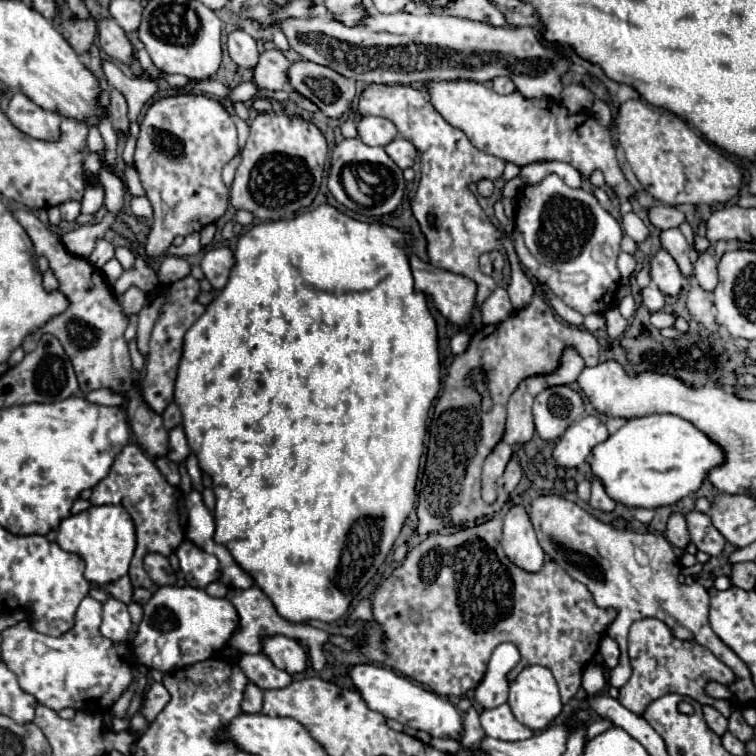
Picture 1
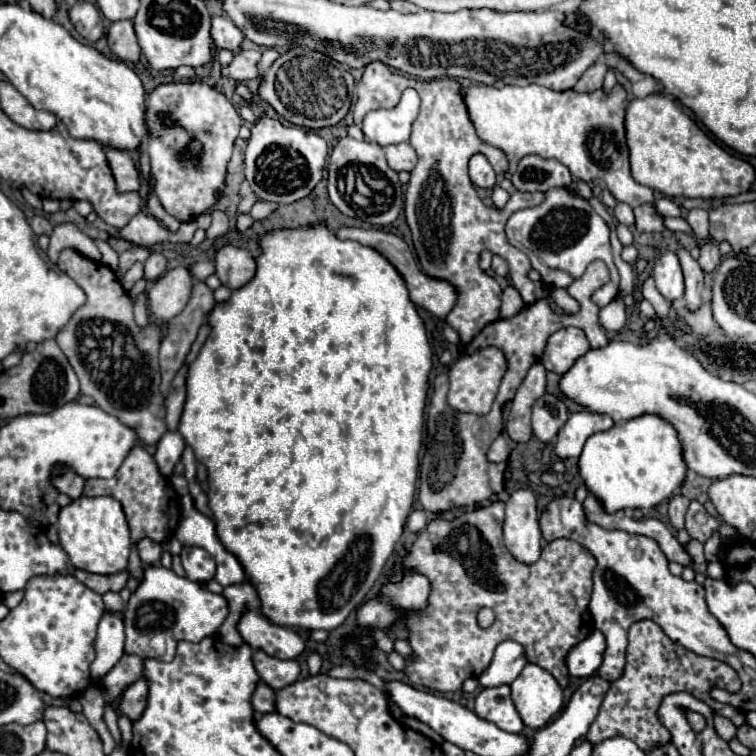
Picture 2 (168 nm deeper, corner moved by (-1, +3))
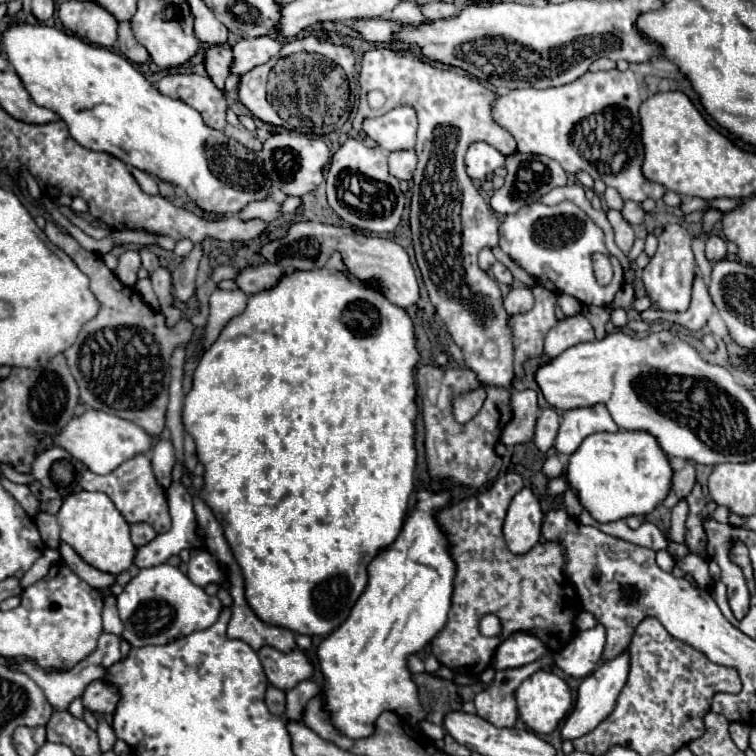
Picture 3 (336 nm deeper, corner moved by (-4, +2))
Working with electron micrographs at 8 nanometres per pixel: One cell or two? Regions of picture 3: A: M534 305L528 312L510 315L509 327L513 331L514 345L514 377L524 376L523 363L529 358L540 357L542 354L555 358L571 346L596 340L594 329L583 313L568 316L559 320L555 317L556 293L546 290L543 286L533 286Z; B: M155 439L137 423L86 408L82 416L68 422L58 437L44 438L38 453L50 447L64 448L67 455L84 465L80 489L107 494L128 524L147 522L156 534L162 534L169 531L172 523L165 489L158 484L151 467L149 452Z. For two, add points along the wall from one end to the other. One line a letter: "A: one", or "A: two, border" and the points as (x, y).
A: two, border (558, 321), (546, 332), (543, 340), (544, 353)
B: two, border (148, 454), (145, 452), (137, 453), (104, 474), (96, 473), (84, 467)

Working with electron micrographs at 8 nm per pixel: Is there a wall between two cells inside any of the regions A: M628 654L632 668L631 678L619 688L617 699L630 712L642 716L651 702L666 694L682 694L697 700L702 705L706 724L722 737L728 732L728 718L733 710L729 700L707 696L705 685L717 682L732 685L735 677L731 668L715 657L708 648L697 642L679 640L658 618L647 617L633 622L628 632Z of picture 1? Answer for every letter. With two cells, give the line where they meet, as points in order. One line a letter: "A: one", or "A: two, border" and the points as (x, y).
A: two, border (702, 705), (711, 705), (727, 718)

